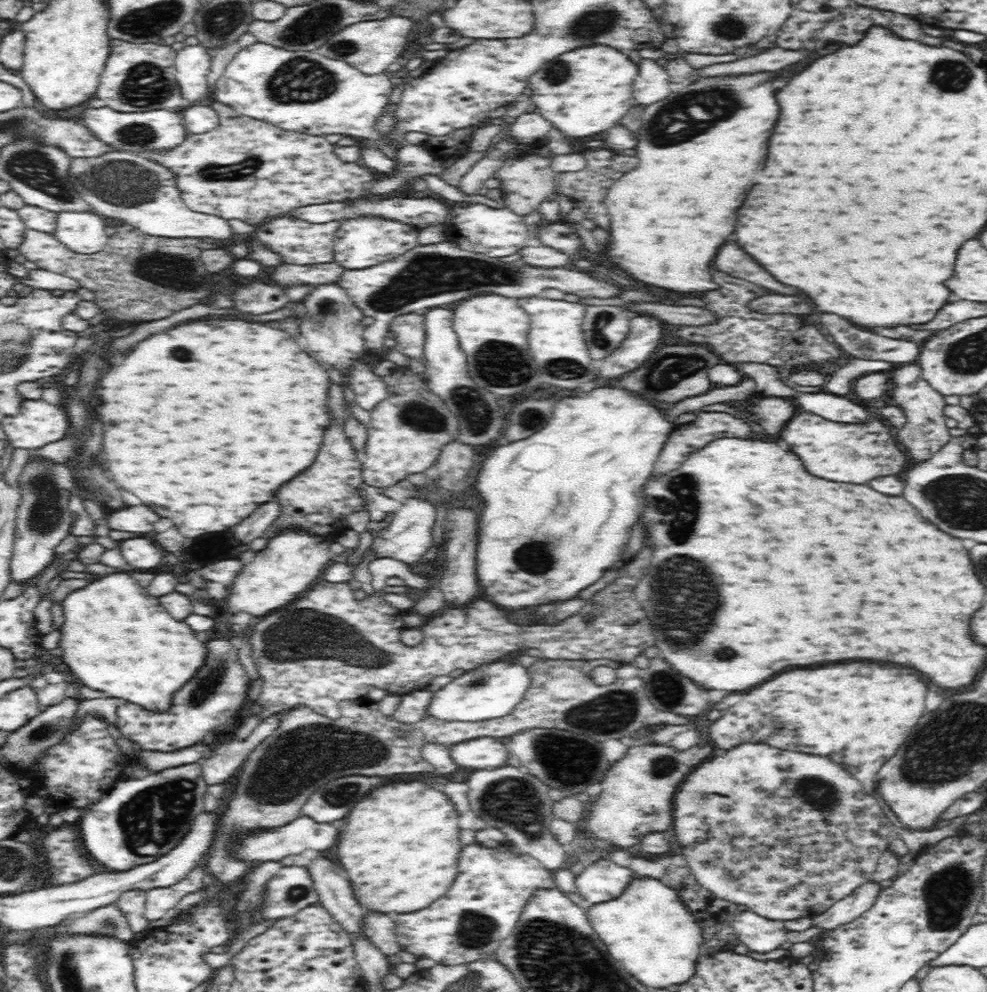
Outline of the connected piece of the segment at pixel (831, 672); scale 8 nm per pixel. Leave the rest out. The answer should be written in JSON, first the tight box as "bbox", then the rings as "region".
{"bbox":[708,662,926,792],"region":[[[850,662],[816,670],[794,670],[780,674],[766,684],[748,690],[746,694],[740,694],[736,704],[724,710],[722,716],[708,726],[708,736],[710,742],[722,750],[744,740],[760,740],[766,744],[776,744],[776,748],[792,748],[796,752],[828,756],[832,762],[846,768],[866,792],[872,792],[876,784],[876,772],[896,754],[900,744],[922,716],[926,692],[926,684],[906,668]]]}

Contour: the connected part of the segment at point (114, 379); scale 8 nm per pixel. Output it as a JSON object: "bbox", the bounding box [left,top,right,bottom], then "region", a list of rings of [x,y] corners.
{"bbox":[96,320,332,538],"region":[[[206,320],[206,322],[188,324],[188,326],[178,326],[164,334],[150,336],[148,340],[138,342],[134,346],[134,350],[130,350],[128,356],[118,366],[114,366],[114,368],[110,368],[110,372],[102,374],[102,380],[98,382],[96,412],[100,414],[100,422],[106,430],[104,440],[102,440],[106,468],[112,472],[114,482],[120,488],[138,496],[142,500],[142,504],[150,506],[160,516],[170,518],[184,538],[196,538],[198,534],[222,532],[226,528],[240,524],[240,520],[248,518],[258,506],[272,502],[276,492],[286,482],[290,482],[292,478],[296,478],[298,474],[302,474],[304,470],[308,470],[314,464],[318,448],[322,446],[324,432],[328,426],[332,426],[332,416],[326,406],[330,384],[332,384],[330,372],[324,370],[322,364],[318,364],[308,352],[300,350],[288,332],[268,328],[264,324],[248,324],[244,320]]]}

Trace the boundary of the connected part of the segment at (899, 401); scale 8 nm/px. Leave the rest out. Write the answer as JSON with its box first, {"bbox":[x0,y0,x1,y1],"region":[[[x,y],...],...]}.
{"bbox":[892,364,950,464],"region":[[[916,364],[904,366],[894,374],[894,392],[892,392],[892,402],[902,410],[905,416],[905,423],[902,428],[895,430],[894,438],[898,438],[900,446],[904,452],[910,456],[912,464],[920,464],[930,460],[936,452],[940,452],[948,442],[950,442],[950,428],[944,423],[944,396],[932,390],[924,378],[920,378],[920,368]]]}

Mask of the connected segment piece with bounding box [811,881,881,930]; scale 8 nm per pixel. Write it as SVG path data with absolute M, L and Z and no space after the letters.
M866 882L848 896L834 901L824 912L811 916L812 926L818 930L834 930L842 924L850 922L868 910L880 892L880 884Z

